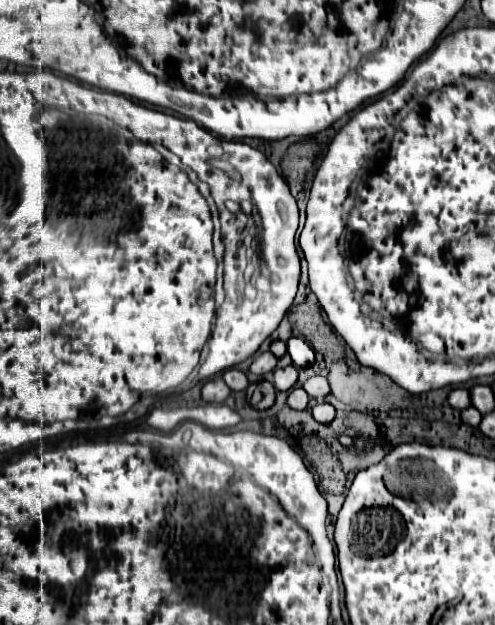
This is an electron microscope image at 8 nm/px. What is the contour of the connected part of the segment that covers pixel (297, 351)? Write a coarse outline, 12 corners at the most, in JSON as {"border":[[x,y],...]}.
{"border":[[290,338],[292,364],[306,368],[314,362],[314,350],[302,338]]}

